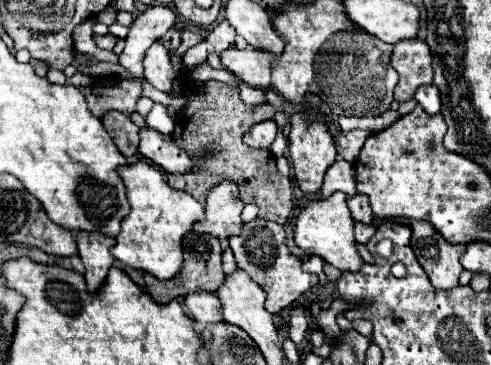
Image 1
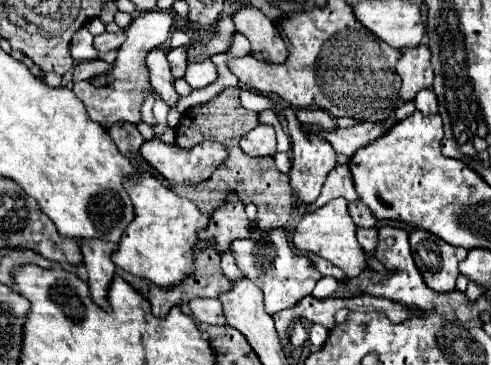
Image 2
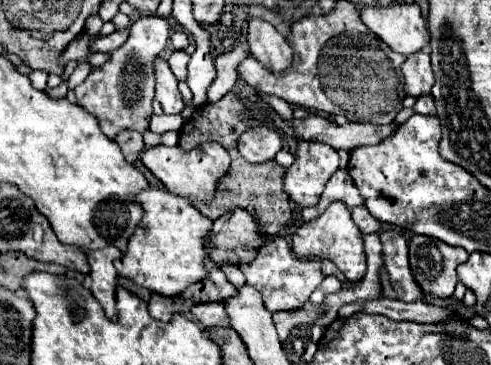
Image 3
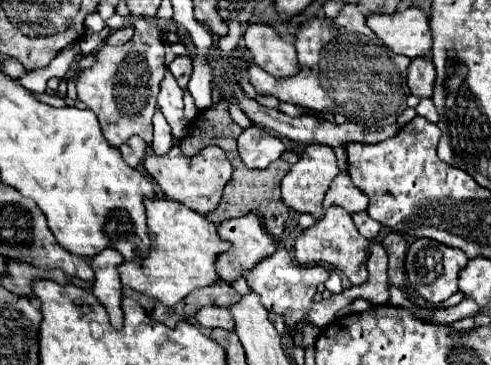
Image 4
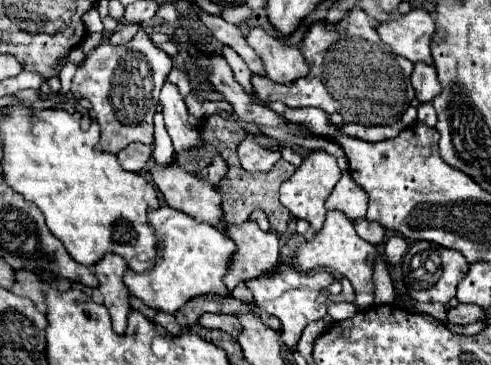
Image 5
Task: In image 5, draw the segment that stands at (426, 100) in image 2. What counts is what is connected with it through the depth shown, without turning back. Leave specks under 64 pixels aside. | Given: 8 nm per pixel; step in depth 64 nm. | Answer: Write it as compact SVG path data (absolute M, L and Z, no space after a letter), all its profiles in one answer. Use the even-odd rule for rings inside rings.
M428 102L428 104L420 104L418 106L418 122L434 128L436 126L436 112L434 112L434 106Z

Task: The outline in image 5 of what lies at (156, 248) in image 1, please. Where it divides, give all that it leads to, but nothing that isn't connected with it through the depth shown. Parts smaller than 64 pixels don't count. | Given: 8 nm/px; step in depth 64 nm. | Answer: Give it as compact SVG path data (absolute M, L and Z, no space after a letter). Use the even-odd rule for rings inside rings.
M162 206L158 210L152 210L148 218L158 236L156 266L144 274L136 274L132 270L126 272L124 284L128 286L132 296L140 298L148 308L166 314L178 312L196 296L230 296L222 278L228 272L232 256L236 254L234 240L228 240L228 236L224 236L218 228L200 224L190 216L184 216L184 212L176 212L174 208Z

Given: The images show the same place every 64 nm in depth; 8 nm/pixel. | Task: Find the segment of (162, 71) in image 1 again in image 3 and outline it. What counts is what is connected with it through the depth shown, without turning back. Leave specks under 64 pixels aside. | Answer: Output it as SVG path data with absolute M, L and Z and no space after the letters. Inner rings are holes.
M156 58L156 100L160 102L164 114L180 114L184 108L180 90L178 90L178 80L172 74L170 66L166 60Z

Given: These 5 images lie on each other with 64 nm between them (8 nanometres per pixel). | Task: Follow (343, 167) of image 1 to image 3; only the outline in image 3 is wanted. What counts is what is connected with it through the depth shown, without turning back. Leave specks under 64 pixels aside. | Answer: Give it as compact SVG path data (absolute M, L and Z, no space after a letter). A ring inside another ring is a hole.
M344 168L336 170L332 174L332 178L328 180L326 190L324 190L324 194L320 198L320 204L316 208L304 208L302 210L302 222L314 220L316 216L320 216L320 212L324 212L336 200L344 202L346 208L356 208L356 206L364 204L364 198L360 196L358 188L352 184L352 178L348 176L348 172Z

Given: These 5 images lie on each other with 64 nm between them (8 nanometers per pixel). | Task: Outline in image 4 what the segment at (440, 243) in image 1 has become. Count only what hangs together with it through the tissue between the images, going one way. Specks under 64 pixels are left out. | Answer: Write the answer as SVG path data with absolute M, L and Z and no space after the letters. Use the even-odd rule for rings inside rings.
M420 238L414 240L406 252L404 268L406 268L406 280L412 286L412 290L422 296L426 302L438 304L448 300L452 294L458 292L458 272L468 264L468 258L458 248L444 246L440 242Z

